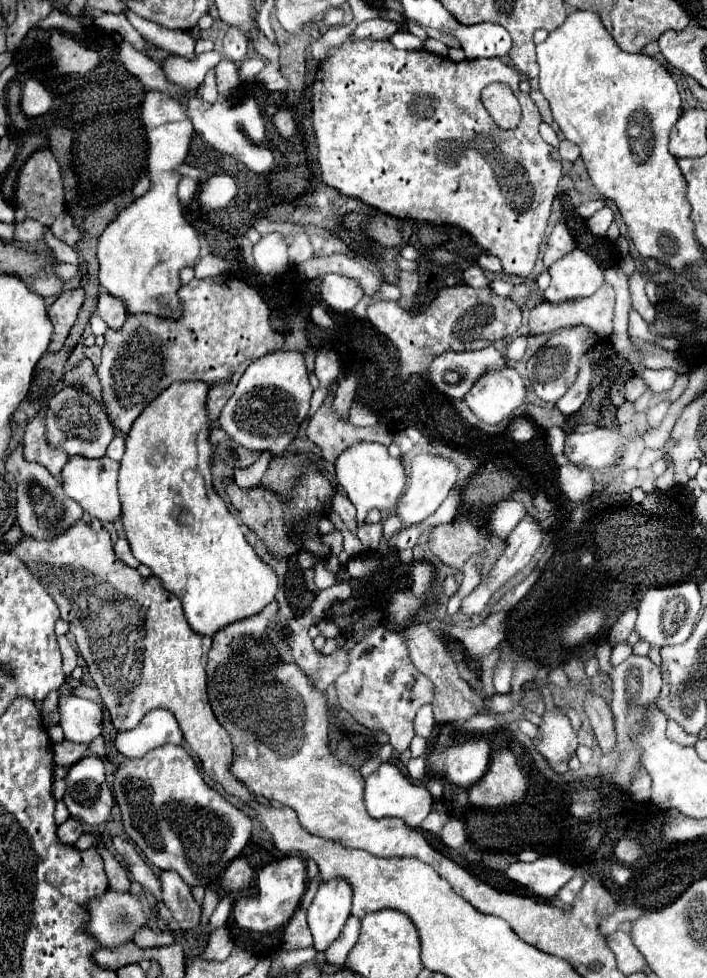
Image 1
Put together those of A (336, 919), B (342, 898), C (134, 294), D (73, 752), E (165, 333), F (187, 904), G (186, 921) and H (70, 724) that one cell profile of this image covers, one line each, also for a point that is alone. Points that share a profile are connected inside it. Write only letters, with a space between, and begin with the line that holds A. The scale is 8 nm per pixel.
A B
C
D
E
F G
H

